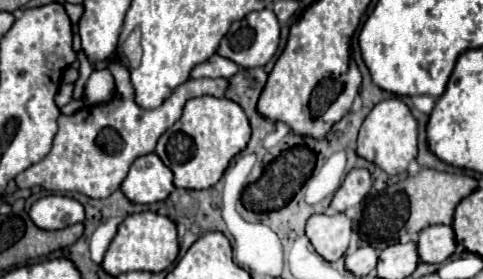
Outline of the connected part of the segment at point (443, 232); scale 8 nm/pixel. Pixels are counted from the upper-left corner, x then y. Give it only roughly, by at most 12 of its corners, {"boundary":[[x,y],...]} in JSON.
{"boundary":[[430,225],[418,237],[418,257],[442,263],[456,247],[450,225]]}

